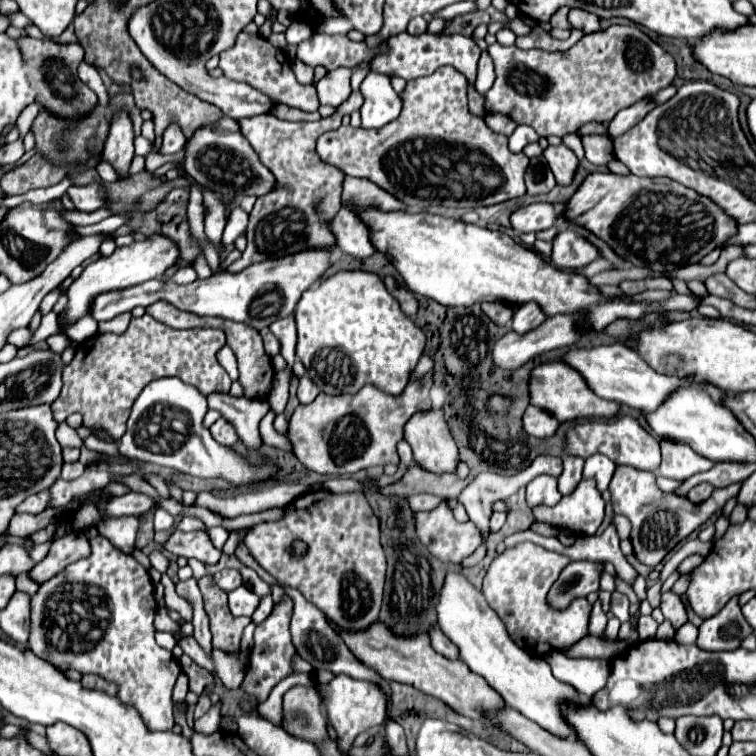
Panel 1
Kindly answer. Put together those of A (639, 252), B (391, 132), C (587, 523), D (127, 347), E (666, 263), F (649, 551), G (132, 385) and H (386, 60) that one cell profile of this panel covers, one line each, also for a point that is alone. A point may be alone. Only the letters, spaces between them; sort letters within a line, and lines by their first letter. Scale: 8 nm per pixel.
A E
B
C
D G
F
H

